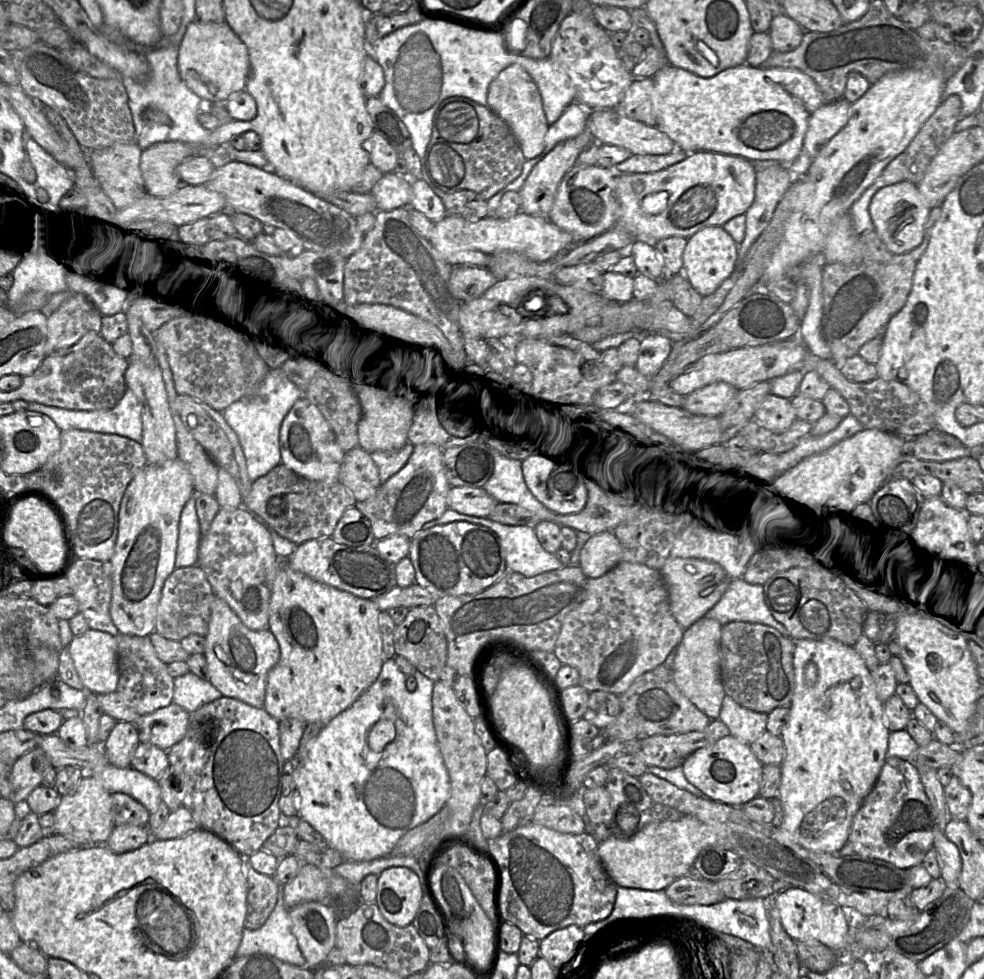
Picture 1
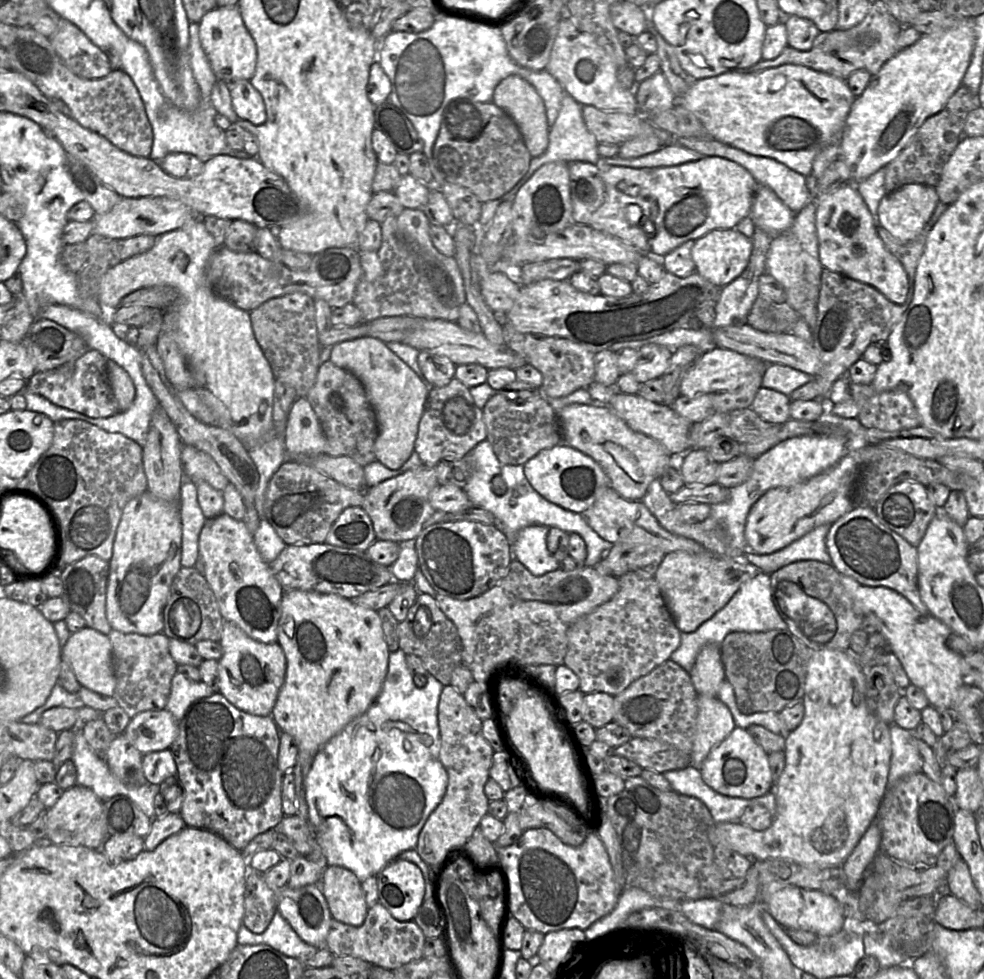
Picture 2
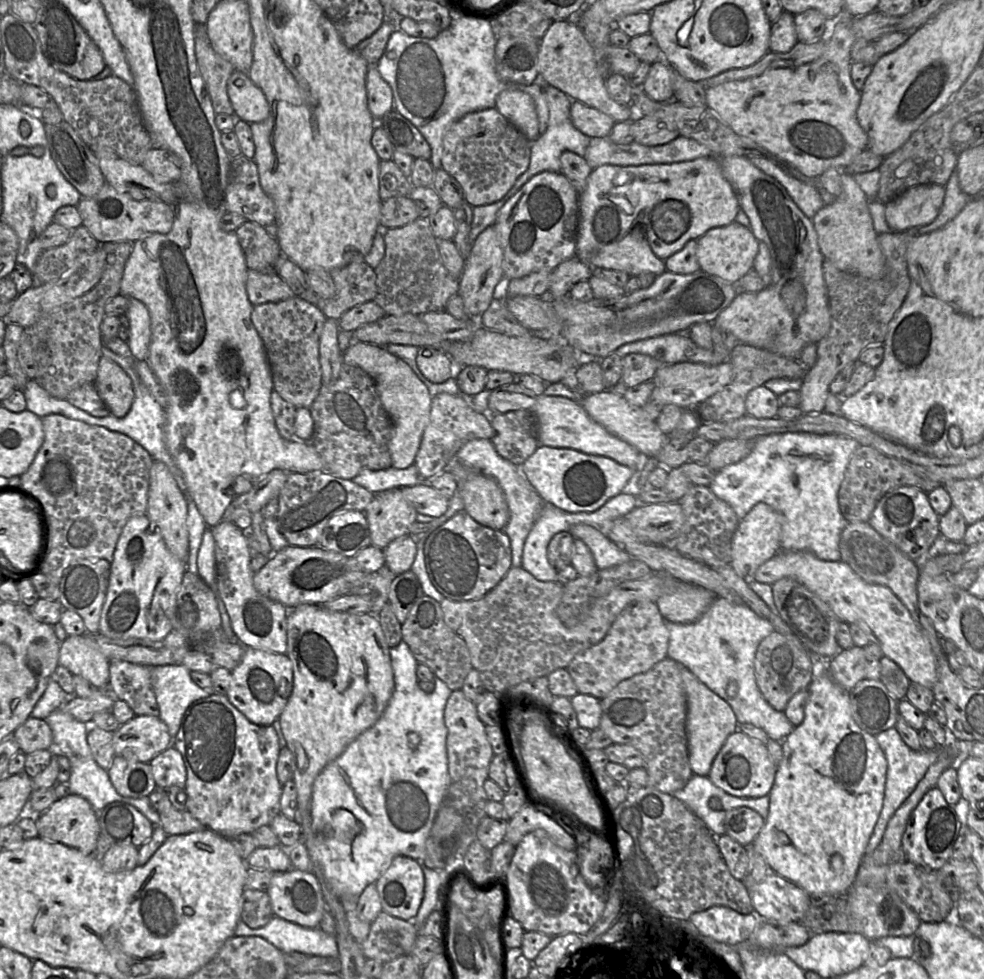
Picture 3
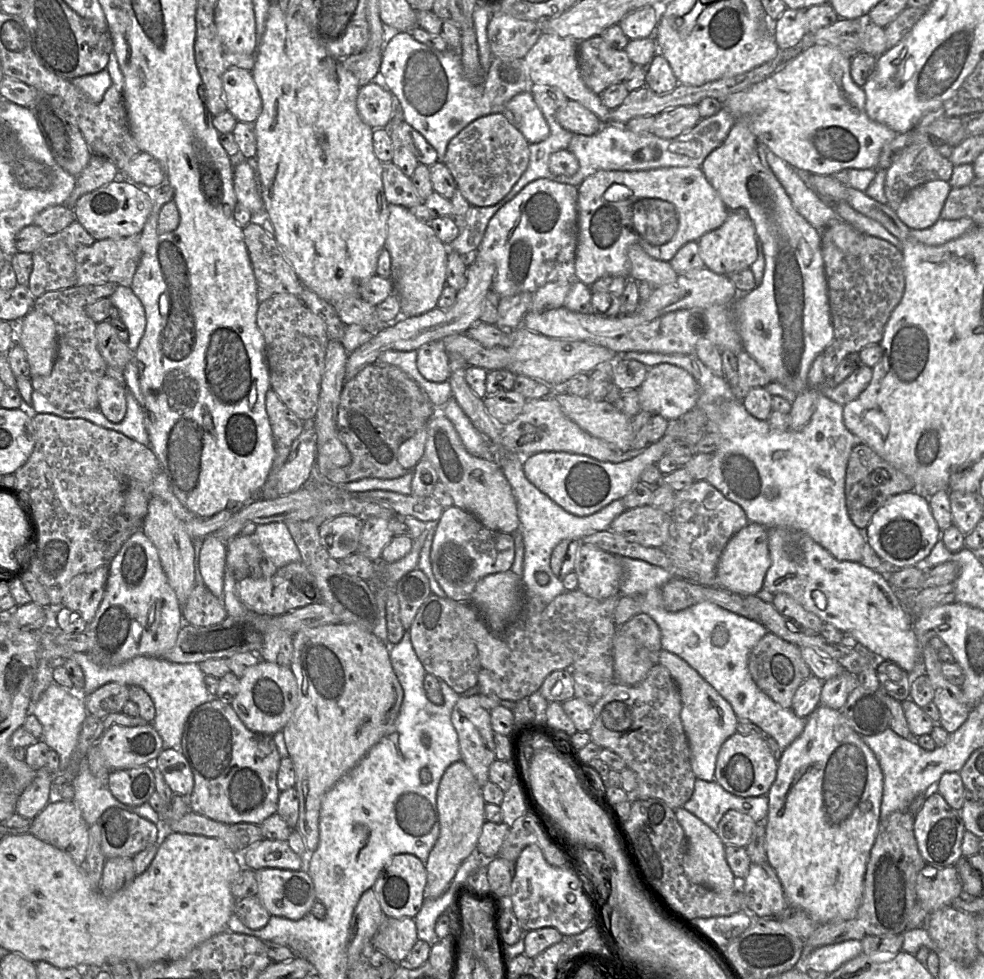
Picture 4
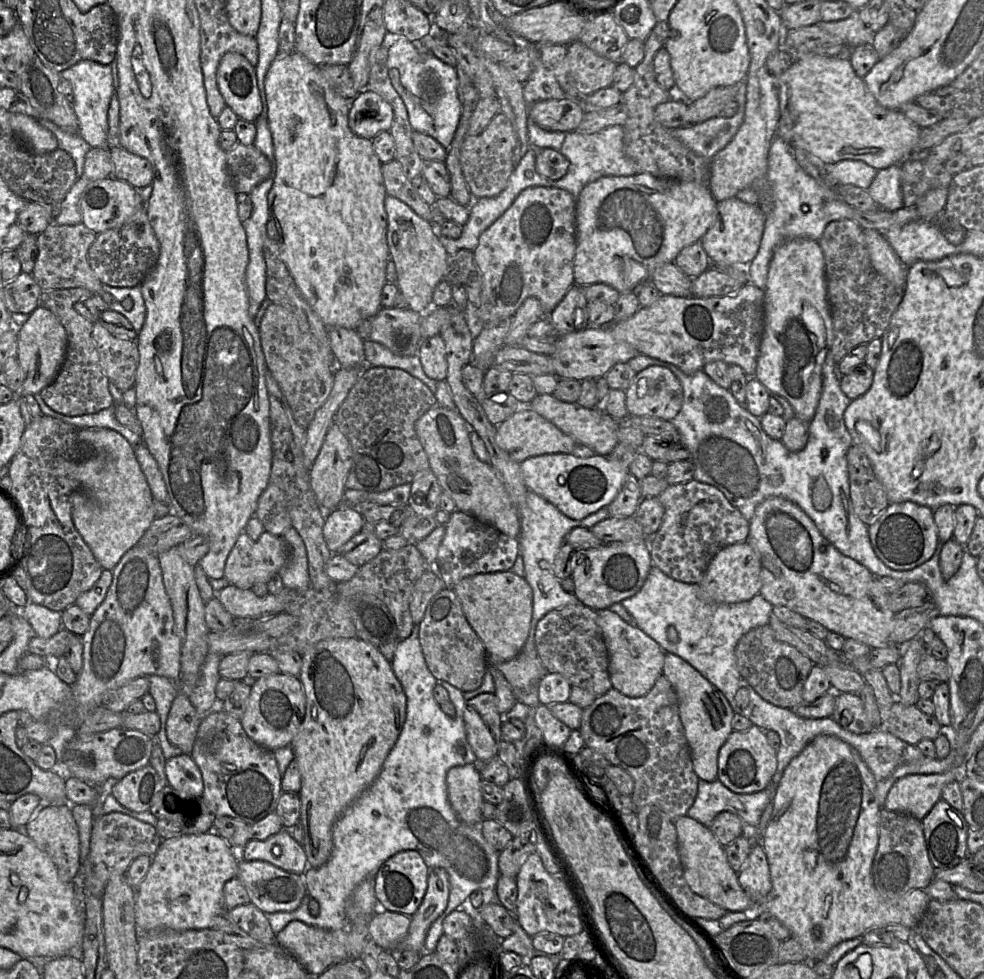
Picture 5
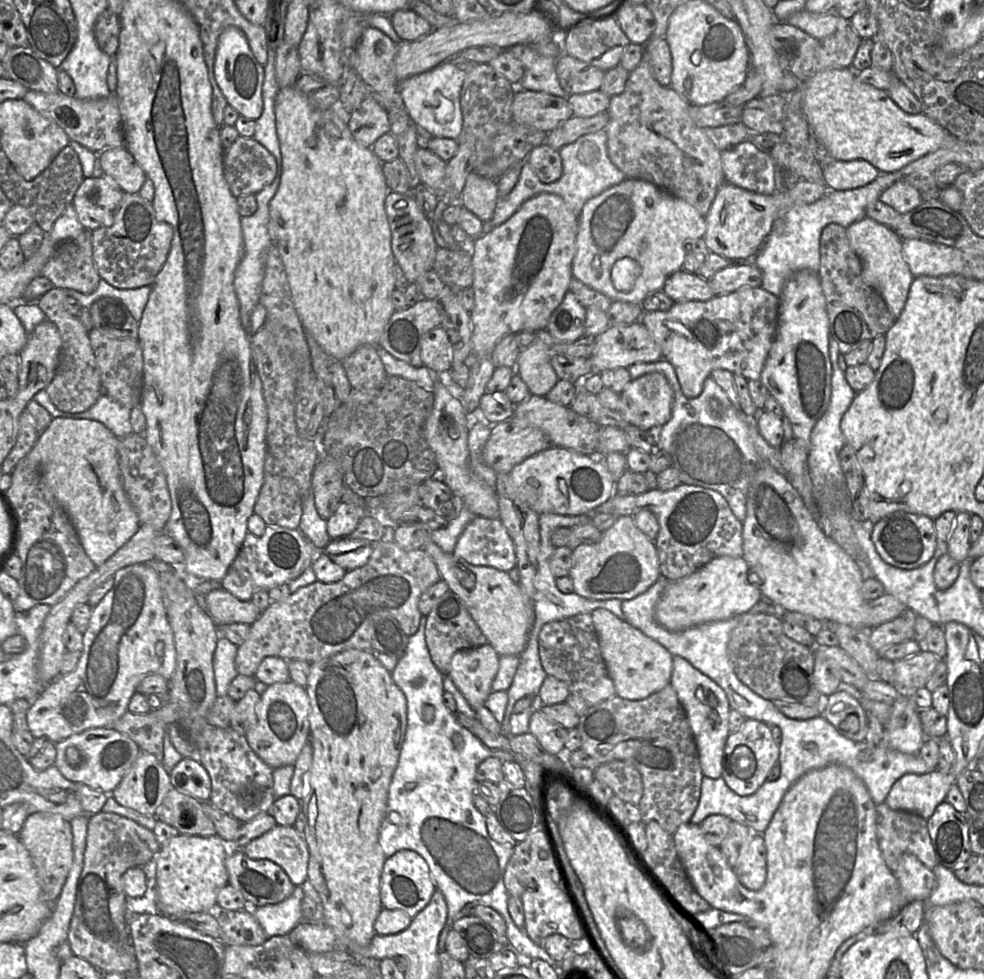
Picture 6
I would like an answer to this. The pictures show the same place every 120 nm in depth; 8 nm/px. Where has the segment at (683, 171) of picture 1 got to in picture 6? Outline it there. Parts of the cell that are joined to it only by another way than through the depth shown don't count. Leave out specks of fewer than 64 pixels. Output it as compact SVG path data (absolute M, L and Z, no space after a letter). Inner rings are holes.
M627 178L590 198L583 205L578 216L572 275L613 302L641 304L648 294L662 290L665 280L671 274L682 269L687 246L703 238L705 232L705 217L688 202L649 181Z

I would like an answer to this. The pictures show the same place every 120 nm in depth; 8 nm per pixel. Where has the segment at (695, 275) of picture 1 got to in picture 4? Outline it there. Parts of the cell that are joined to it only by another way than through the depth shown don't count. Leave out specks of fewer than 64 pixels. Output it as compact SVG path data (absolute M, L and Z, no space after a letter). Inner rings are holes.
M735 211L730 212L719 228L704 234L697 242L704 267L720 275L728 276L733 272L750 268L758 256L754 223L749 217L741 217Z

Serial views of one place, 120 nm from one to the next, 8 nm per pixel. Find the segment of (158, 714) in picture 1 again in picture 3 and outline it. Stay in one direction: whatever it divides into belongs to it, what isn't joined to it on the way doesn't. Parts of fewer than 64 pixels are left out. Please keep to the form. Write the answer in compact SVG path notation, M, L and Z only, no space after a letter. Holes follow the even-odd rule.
M135 716L113 733L115 755L149 763L172 745L166 724L157 716Z

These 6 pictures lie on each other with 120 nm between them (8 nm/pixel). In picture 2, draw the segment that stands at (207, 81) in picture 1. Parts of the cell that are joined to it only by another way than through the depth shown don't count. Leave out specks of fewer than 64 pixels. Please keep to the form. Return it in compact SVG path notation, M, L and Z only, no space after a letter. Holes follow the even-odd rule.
M236 5L216 6L199 21L199 37L211 69L218 80L230 83L250 80L256 68L256 45Z

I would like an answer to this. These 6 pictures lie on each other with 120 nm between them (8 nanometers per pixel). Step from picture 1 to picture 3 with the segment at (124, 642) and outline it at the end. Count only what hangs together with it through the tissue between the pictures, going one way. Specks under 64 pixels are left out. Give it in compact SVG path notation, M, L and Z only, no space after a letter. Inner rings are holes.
M110 660L109 685L120 700L128 703L136 716L160 715L152 684L152 667Z

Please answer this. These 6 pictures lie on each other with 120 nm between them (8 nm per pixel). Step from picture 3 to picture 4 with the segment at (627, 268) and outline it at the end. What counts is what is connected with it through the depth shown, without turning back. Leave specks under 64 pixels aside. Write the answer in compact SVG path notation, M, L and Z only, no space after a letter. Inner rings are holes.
M632 245L627 257L630 263L628 280L647 281L658 287L675 281L678 276L668 261L649 256L639 245Z

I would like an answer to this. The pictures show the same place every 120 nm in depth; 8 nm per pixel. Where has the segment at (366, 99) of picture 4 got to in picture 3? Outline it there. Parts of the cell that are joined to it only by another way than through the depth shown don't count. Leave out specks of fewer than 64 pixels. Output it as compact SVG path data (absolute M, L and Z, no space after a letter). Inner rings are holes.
M370 66L366 74L368 108L376 122L393 109L390 85L383 79L377 66Z

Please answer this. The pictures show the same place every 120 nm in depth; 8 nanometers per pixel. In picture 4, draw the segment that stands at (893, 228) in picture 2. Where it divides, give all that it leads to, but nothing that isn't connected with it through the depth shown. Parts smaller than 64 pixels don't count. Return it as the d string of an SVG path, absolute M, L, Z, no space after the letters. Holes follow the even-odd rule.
M929 181L911 190L895 212L910 229L929 228L940 218L951 188L947 181Z

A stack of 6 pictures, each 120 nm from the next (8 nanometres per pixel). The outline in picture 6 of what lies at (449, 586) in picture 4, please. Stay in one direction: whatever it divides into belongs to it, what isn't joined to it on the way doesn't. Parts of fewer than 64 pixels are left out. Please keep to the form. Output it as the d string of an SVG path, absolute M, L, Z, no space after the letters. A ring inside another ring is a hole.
M473 518L459 537L452 555L473 566L504 572L517 565L513 541L499 518Z

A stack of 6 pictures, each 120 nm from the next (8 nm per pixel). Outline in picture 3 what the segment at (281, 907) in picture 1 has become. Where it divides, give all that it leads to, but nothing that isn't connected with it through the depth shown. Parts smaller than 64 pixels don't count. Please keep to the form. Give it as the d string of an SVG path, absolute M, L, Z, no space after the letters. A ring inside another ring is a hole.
M274 917L264 927L252 929L241 919L237 923L235 936L261 937L284 952L300 952L307 956L339 957L335 936L319 928L306 928Z

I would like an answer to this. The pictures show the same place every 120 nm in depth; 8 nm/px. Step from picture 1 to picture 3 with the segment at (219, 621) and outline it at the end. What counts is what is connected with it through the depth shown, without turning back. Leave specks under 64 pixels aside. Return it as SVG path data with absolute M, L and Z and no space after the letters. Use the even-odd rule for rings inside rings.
M245 648L243 659L231 676L227 697L249 721L269 726L279 719L293 691L293 669L287 654Z

